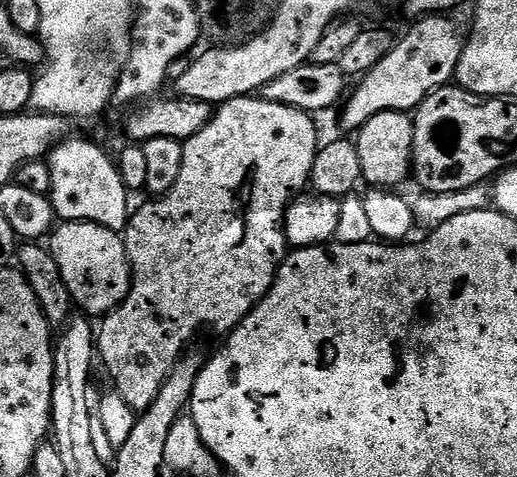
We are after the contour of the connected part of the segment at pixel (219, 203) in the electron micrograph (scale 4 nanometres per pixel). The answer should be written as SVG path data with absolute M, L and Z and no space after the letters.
M247 96L244 98L233 98L221 103L211 113L210 123L196 136L185 139L182 151L184 160L180 168L180 176L176 176L176 184L167 194L155 197L153 200L146 200L139 210L135 209L131 213L124 231L124 241L126 244L126 256L130 259L130 272L132 275L132 285L130 294L117 306L101 319L96 330L96 354L106 365L106 370L110 373L110 378L114 381L113 389L135 412L149 410L154 401L158 399L160 388L164 380L172 372L172 368L177 364L178 359L187 353L190 341L197 336L201 330L215 330L221 336L229 335L249 314L258 306L262 297L272 288L276 280L278 270L282 266L288 253L288 243L286 232L282 228L282 219L287 206L299 197L310 186L310 173L312 164L316 160L320 149L318 142L318 130L314 127L314 122L309 113L298 110L295 106L285 106L279 102L269 102L267 98L261 96Z

